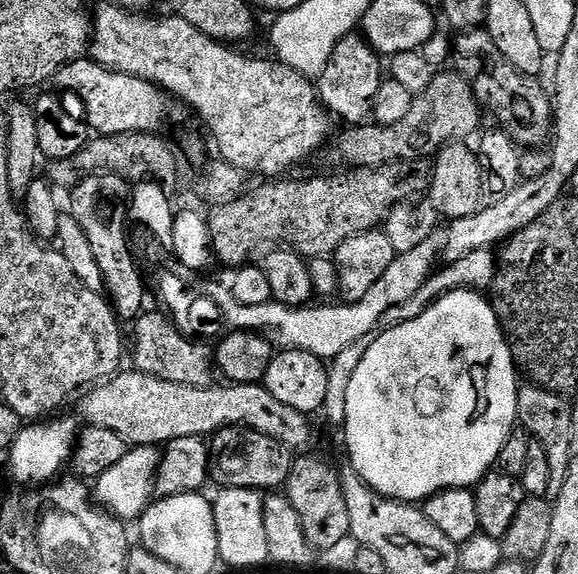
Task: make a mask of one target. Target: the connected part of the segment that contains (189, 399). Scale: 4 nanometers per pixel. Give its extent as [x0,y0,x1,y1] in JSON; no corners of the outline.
[78,372,312,451]

